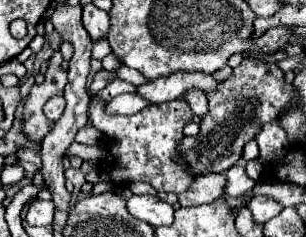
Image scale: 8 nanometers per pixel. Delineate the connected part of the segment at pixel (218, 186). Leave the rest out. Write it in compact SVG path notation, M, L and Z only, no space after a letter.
M206 174L206 176L196 176L194 186L190 190L178 194L180 206L198 206L198 204L208 204L216 198L220 198L224 192L226 176L224 174Z

